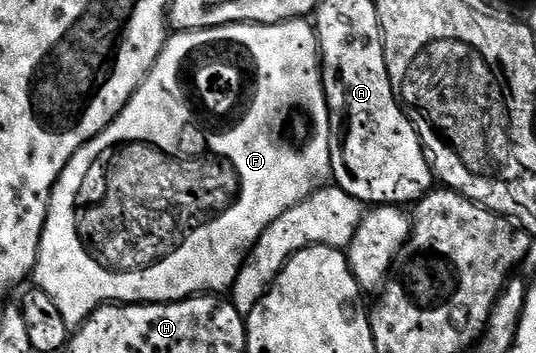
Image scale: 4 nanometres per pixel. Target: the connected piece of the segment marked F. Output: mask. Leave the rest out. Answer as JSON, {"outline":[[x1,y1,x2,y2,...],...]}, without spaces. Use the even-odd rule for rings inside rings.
{"outline":[[304,19,289,20,286,24,228,24,227,26,219,26,218,28,209,28,209,40,195,40,193,33,180,32,168,37,165,41,165,49,159,54,159,58,155,62,153,71,149,73,148,78,141,83,137,93,130,98,127,106,122,110,111,123,106,126,98,136,87,141,79,151,71,158,71,162,67,162,67,166,63,170,63,174,57,180,57,185,53,187,53,197,49,203,49,213,47,214,47,222,45,229,41,235,41,245,39,246,39,254,37,255,37,265,32,274,32,279,35,281,36,287,41,288,47,294,47,298,51,298,51,302,55,302,55,307,58,308,59,314,63,314,63,322,67,322,70,330,76,330,85,323,85,319,93,313,94,310,101,307,102,304,111,304,120,302,123,304,167,304,171,300,187,300,190,296,195,296,201,293,209,294,225,294,232,289,235,278,239,274,239,270,243,266,243,262,247,258,247,254,255,246,255,242,259,242,259,234,263,234,263,230,267,230,267,226,271,226,271,222,275,222,275,218,279,218,279,214,283,214,283,210,287,210,291,206,295,206,299,201,308,198,312,192,322,187,331,177,332,168,330,166,330,114,329,106,325,102,325,81,321,79,321,61,320,61,320,44,317,41,317,33,312,23,306,22],[217,36,226,36,232,40,241,40,241,36,277,36,277,56,281,56,281,64,277,64,277,68,273,68,273,88,277,88,277,92,281,92,281,104,256,104,249,117,237,130,235,128,219,128,215,125,216,117,214,110,209,104,203,104,204,114,189,114,185,108,181,108,181,96,175,94,175,73,181,57,189,52,193,46,209,42,209,40,217,40]]}

